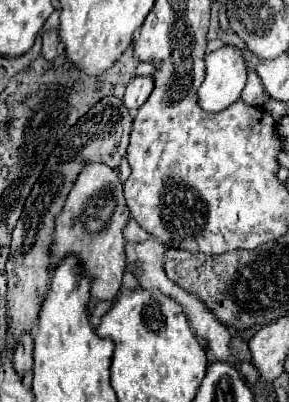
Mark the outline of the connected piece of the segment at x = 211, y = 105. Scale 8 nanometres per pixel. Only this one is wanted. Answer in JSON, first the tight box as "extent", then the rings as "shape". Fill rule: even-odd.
{"extent":[197,46,247,112],"shape":[[[223,46],[205,56],[205,80],[197,98],[205,112],[221,112],[239,100],[247,80],[243,54],[233,46]]]}

